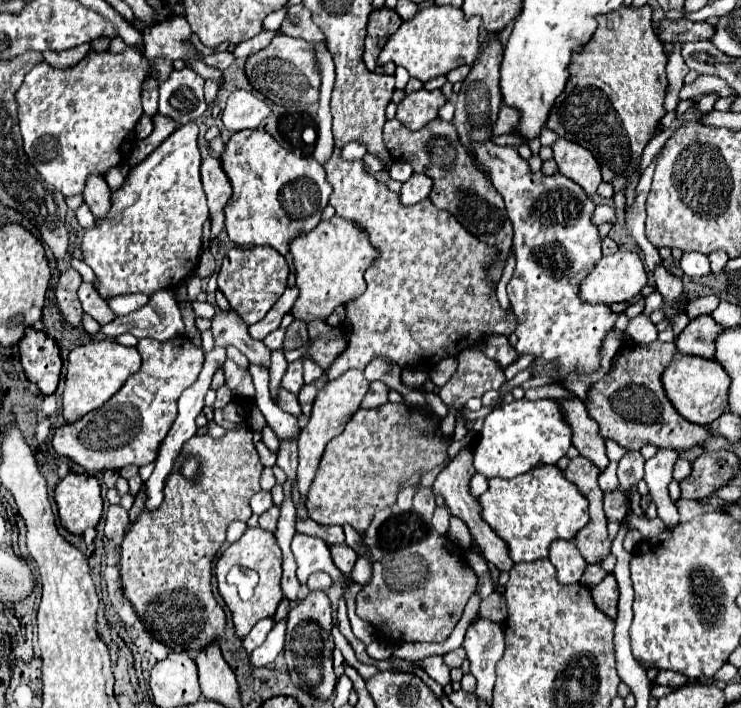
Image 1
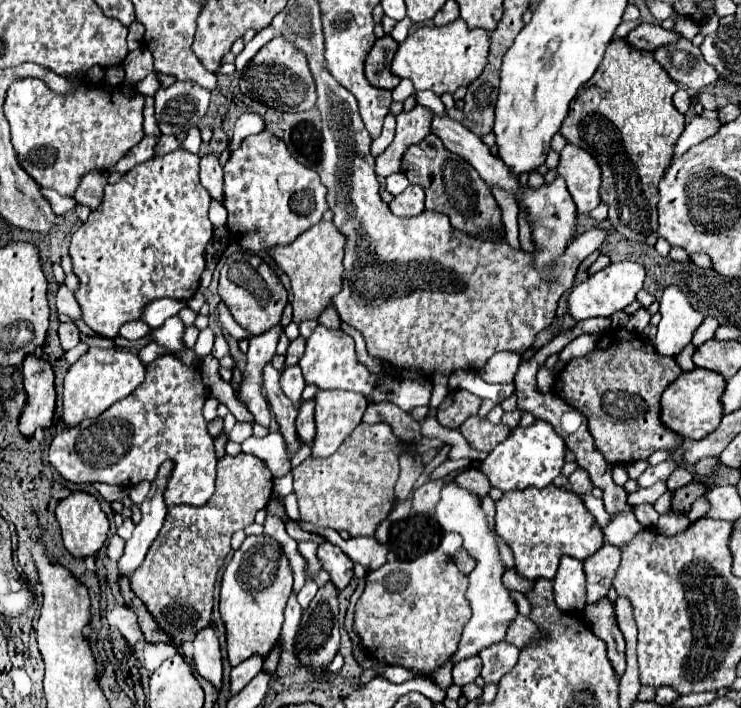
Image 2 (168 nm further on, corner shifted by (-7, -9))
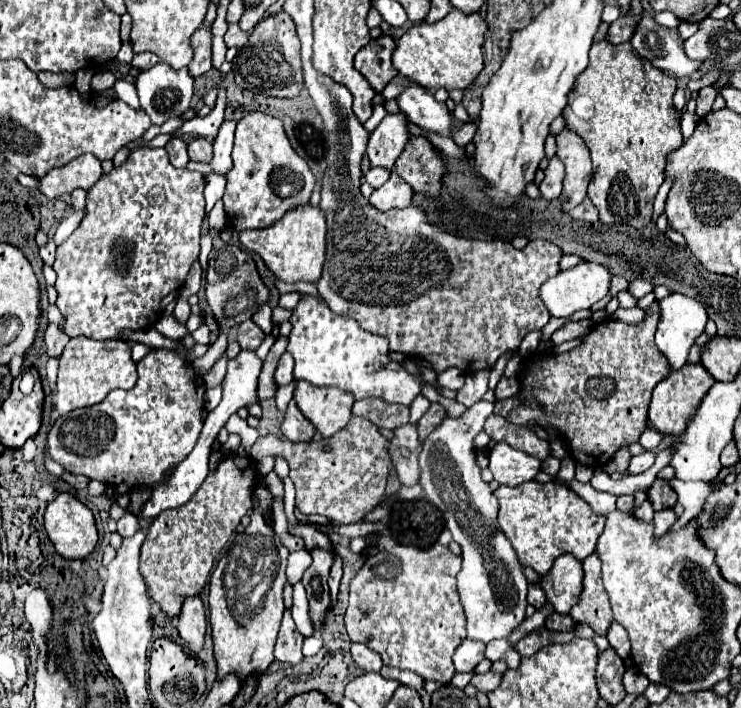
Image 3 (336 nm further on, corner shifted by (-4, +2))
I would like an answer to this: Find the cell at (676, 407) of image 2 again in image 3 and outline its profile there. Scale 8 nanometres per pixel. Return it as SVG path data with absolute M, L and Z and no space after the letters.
M686 363L682 369L672 371L664 381L660 381L654 387L650 411L648 411L650 427L658 429L662 435L682 435L682 431L686 431L686 421L690 421L694 409L698 409L704 393L710 391L712 385L714 385L714 377L710 377L710 373L700 363L696 365Z

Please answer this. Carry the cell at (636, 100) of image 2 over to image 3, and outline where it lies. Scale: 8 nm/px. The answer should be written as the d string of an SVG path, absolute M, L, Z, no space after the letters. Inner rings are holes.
M598 41L590 49L590 65L576 79L564 109L566 127L578 133L590 149L594 177L588 197L600 209L602 223L628 223L642 229L652 219L654 197L664 183L666 157L684 143L680 113L672 105L676 79L640 59L630 43L612 45ZM588 95L594 101L594 115L580 119L572 113L572 101Z

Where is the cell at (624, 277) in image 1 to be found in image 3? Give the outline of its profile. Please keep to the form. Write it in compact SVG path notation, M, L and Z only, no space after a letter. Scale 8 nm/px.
M582 261L580 265L576 265L568 271L560 271L556 277L548 279L540 287L540 297L542 297L542 301L548 307L552 317L568 317L574 311L590 309L596 301L600 301L604 295L608 295L612 277L614 275L608 267L604 267L600 263L592 263L592 261Z

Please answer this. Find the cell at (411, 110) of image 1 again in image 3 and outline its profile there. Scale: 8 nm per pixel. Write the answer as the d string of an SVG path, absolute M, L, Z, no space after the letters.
M402 113L384 117L384 121L374 129L368 141L368 159L372 167L394 169L398 155L402 153L402 149L406 147L406 141L410 139L408 125L410 121L406 121Z

